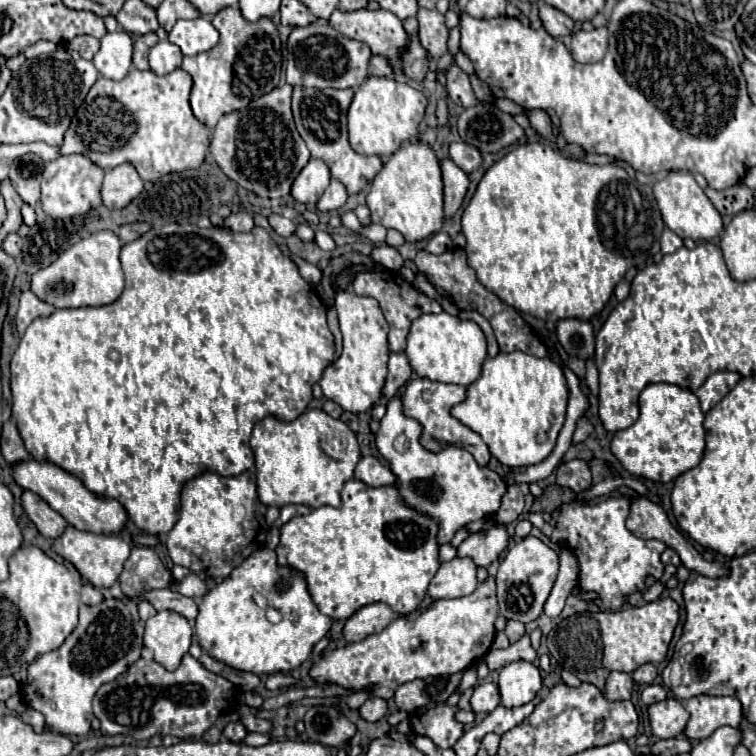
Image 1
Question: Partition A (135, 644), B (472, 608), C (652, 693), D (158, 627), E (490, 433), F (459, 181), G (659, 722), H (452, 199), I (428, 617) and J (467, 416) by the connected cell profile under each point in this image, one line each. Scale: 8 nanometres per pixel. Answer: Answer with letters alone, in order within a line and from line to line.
A
B I
C
D
E J
F H
G

